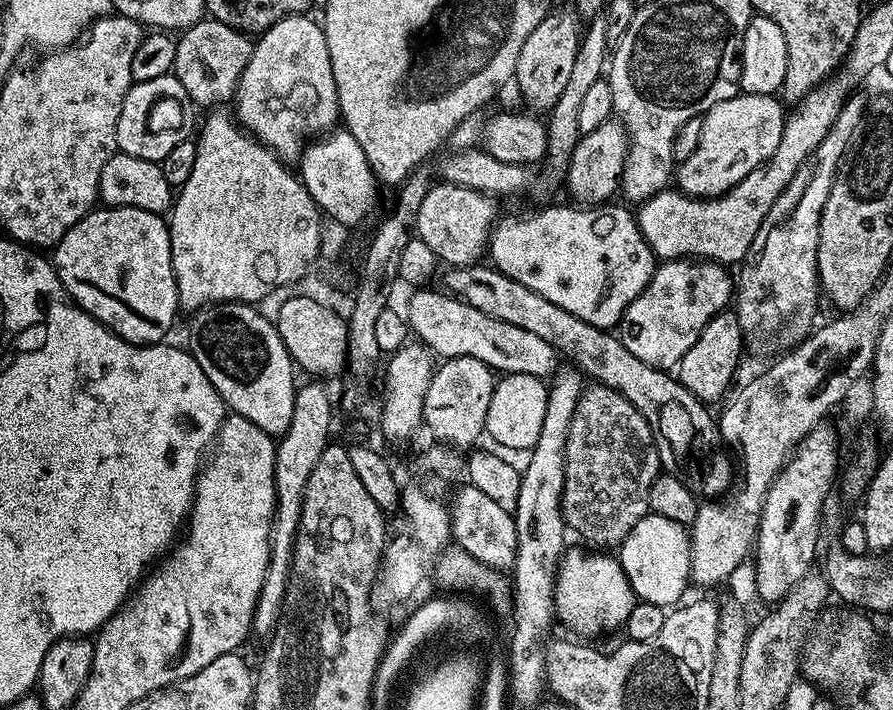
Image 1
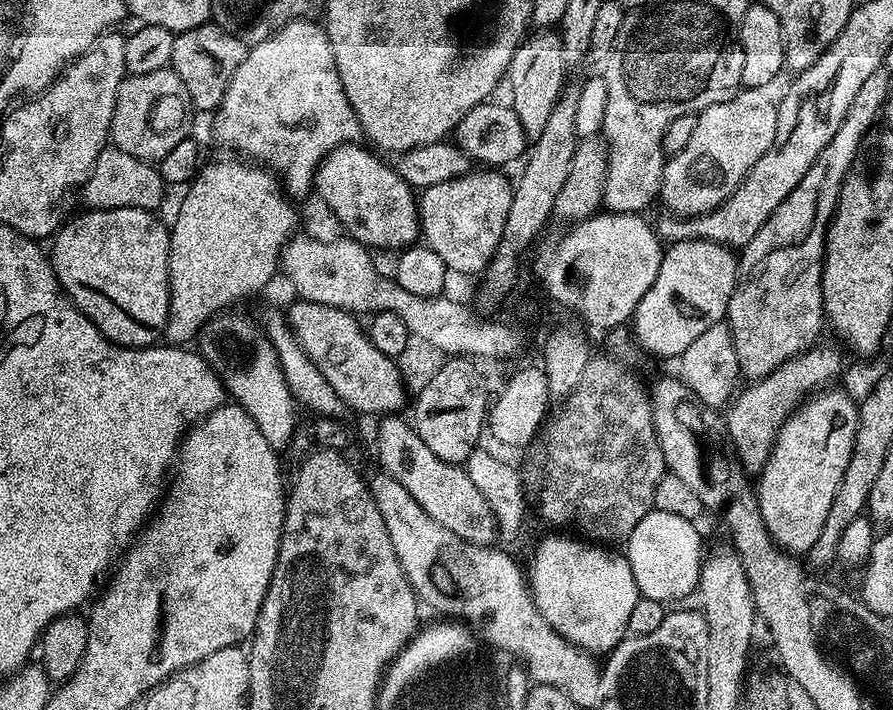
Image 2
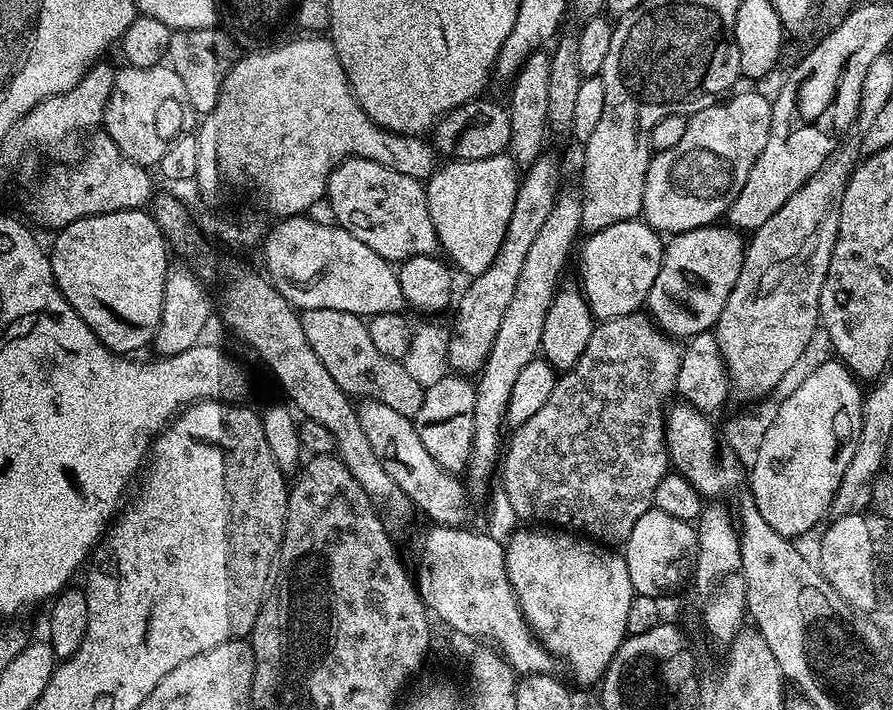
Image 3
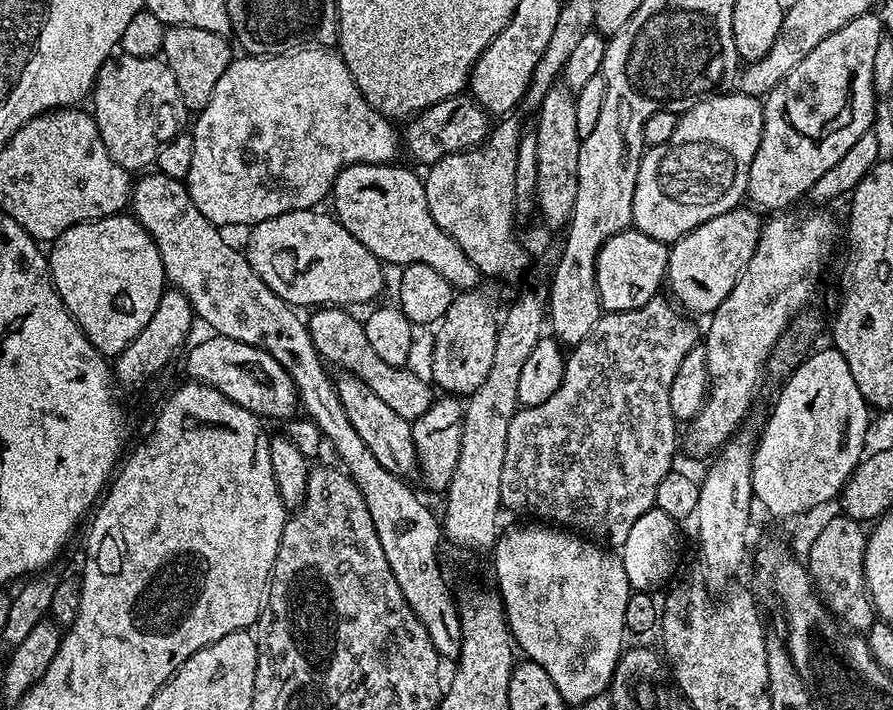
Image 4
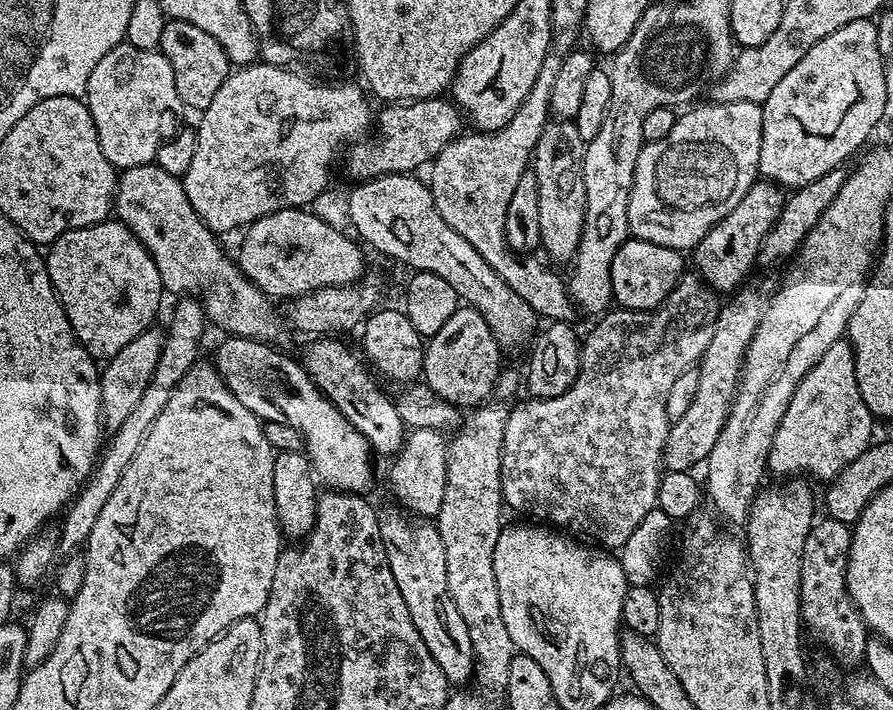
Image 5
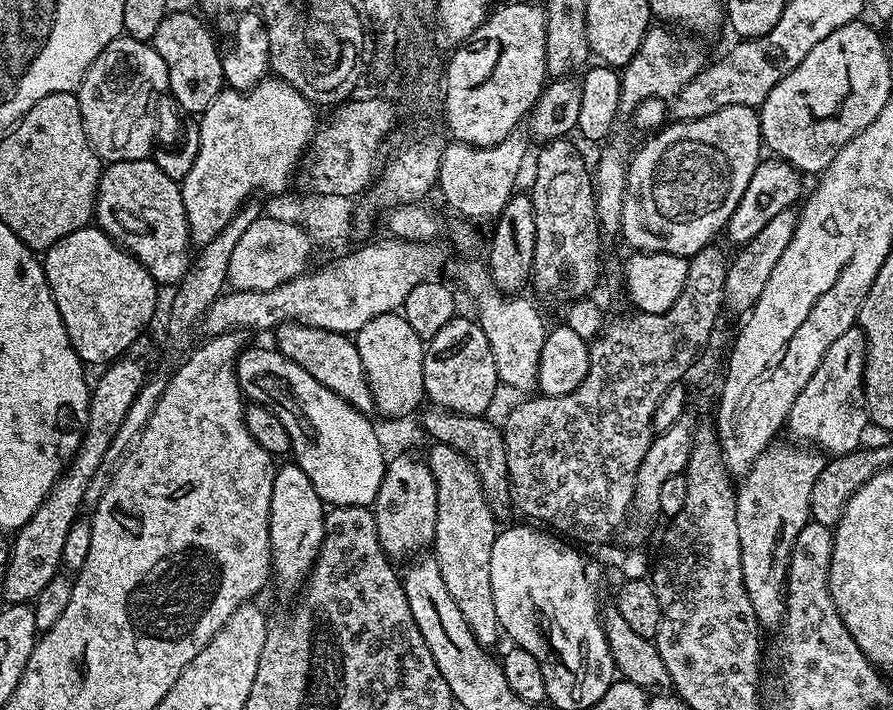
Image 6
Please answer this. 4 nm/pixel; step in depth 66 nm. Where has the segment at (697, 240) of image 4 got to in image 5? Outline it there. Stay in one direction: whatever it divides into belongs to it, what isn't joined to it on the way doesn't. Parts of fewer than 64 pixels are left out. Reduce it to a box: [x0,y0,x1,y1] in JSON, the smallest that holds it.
[694,178,786,294]

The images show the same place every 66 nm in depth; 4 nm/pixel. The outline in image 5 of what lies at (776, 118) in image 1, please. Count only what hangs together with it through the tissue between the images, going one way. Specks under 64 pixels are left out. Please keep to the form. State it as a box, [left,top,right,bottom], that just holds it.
[628,102,763,249]

